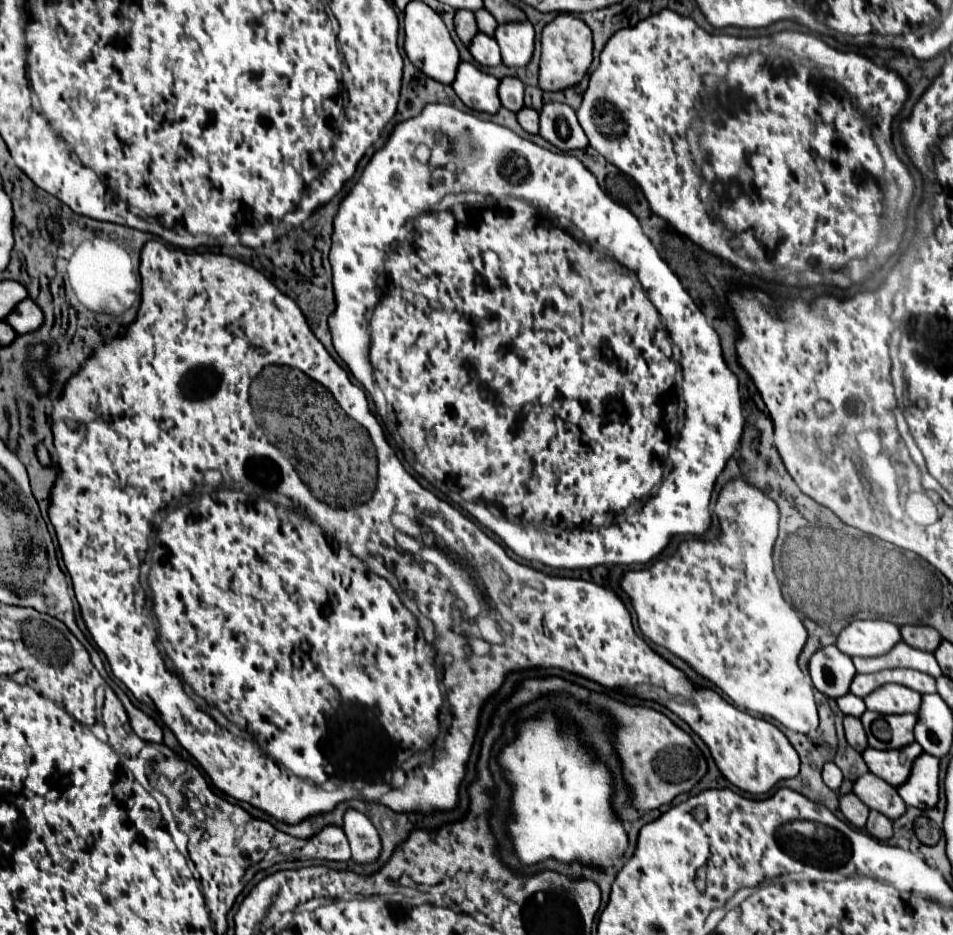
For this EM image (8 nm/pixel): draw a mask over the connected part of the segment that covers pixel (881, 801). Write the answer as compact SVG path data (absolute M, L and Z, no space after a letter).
M864 774L856 780L854 794L870 808L878 810L890 820L900 818L906 812L904 800L898 796L894 786L888 786L882 778L876 778L874 774Z

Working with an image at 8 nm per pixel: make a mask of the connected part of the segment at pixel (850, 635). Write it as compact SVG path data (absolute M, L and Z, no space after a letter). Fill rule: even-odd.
M856 620L846 626L836 646L848 656L880 656L900 642L900 628L886 620Z

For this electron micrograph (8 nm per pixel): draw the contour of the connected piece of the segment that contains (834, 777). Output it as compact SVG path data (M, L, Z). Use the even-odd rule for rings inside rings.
M834 762L824 764L824 768L822 768L822 778L824 778L824 784L826 784L828 788L832 788L832 790L838 792L838 788L840 788L840 784L842 784L842 772L840 772L840 768L838 768Z

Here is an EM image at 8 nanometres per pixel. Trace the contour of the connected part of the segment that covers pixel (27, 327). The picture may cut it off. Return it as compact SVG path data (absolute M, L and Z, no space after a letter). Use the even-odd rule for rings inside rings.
M26 298L24 302L20 302L20 306L16 306L16 310L12 310L12 314L6 318L6 322L18 334L28 334L28 332L34 332L42 326L44 314L30 298Z

